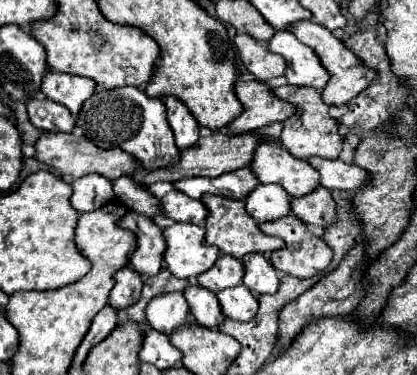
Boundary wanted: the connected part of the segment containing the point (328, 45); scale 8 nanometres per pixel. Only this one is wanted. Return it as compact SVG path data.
M306 20L304 24L296 24L296 28L292 28L292 34L296 34L296 38L300 42L310 46L318 54L320 62L324 64L324 68L330 72L330 82L328 82L328 86L322 92L322 100L328 106L346 106L346 104L350 104L350 100L356 98L362 90L366 90L368 84L376 78L376 70L368 68L340 38L336 38L324 26L316 24L312 20Z

